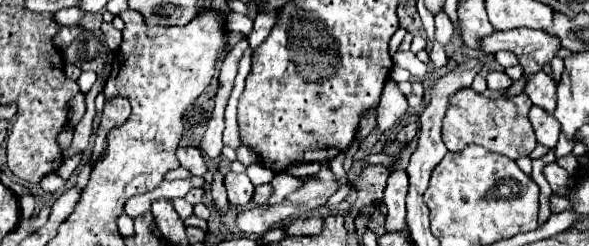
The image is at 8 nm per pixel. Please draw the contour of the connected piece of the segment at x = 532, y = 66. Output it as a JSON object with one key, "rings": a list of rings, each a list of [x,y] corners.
{"rings":[[[515,29],[515,31],[505,31],[505,33],[495,31],[493,35],[485,37],[481,43],[481,49],[485,53],[507,49],[507,51],[513,51],[521,59],[525,73],[521,81],[511,85],[511,89],[505,93],[506,98],[521,93],[523,85],[527,85],[527,77],[531,73],[539,73],[543,65],[551,63],[559,47],[561,47],[559,37],[553,37],[547,31],[535,31],[535,29]]]}

